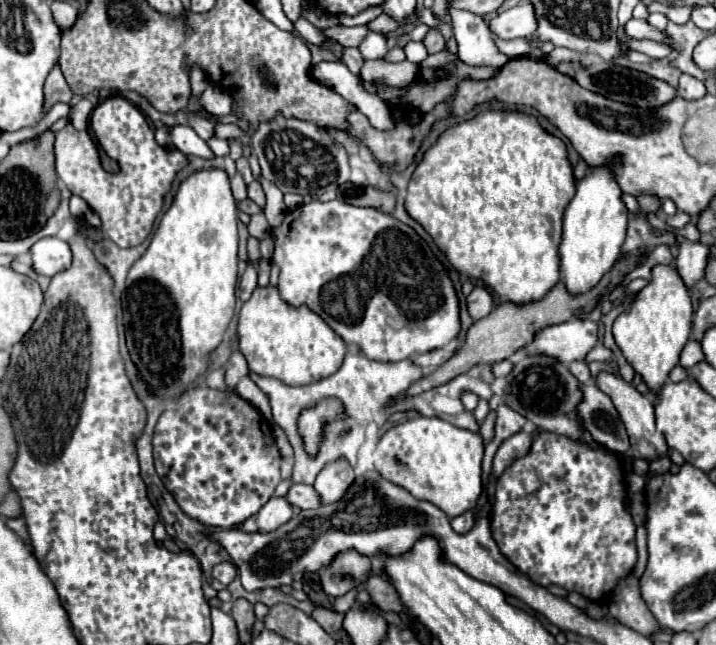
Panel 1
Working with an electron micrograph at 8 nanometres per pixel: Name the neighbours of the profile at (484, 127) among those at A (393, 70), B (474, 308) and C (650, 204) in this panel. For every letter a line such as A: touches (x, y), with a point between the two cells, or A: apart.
A: apart
B: touches (485, 286)
C: apart

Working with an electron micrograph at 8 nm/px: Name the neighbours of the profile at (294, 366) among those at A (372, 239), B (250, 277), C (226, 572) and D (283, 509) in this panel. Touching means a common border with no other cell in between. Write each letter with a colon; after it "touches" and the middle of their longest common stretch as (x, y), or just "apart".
A: touches (314, 313)
B: touches (251, 294)
C: apart
D: apart

